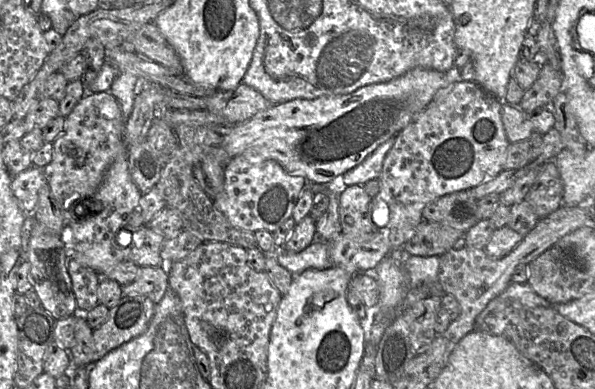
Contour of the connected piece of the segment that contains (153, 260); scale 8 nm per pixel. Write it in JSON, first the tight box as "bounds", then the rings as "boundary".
{"bounds":[124,225,165,266],"boundary":[[[143,225],[133,230],[133,237],[131,237],[130,245],[124,248],[124,261],[131,261],[137,266],[165,266],[161,257],[161,249],[165,237],[160,233],[154,231],[147,225]]]}

